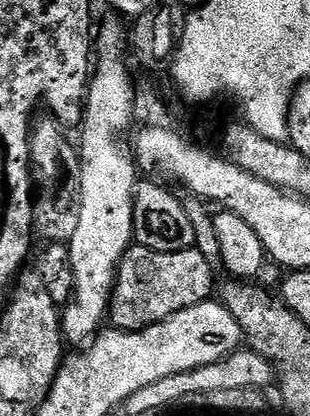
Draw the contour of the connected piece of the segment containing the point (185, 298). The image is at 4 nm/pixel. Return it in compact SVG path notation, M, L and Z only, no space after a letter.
M133 245L119 263L119 272L115 278L115 291L111 295L110 326L120 331L145 331L149 325L165 321L165 317L189 305L206 303L212 298L211 290L215 287L215 275L216 272L209 265L209 261L205 261L205 257L197 249L161 253L148 247Z

